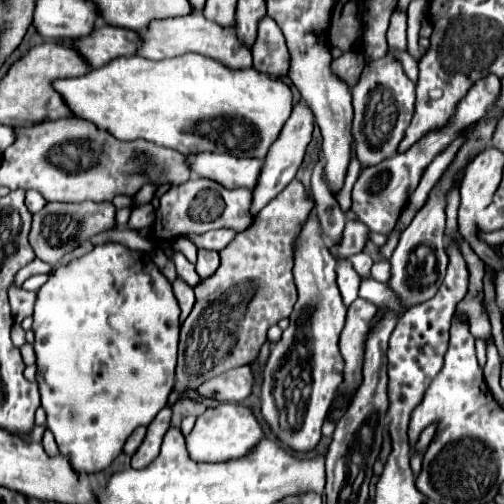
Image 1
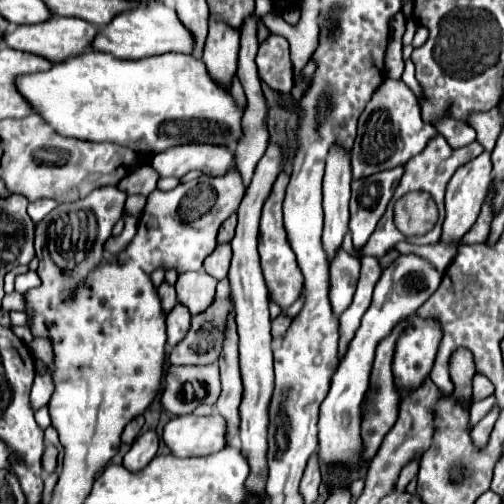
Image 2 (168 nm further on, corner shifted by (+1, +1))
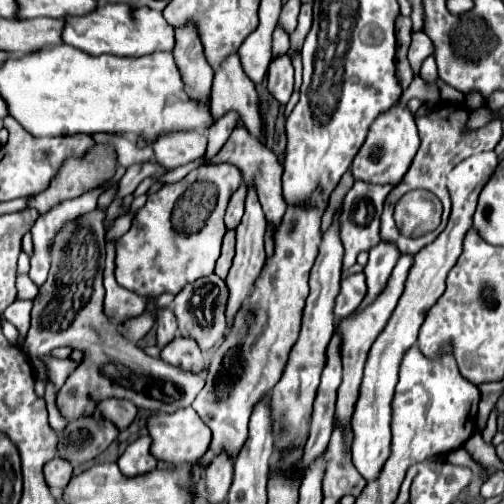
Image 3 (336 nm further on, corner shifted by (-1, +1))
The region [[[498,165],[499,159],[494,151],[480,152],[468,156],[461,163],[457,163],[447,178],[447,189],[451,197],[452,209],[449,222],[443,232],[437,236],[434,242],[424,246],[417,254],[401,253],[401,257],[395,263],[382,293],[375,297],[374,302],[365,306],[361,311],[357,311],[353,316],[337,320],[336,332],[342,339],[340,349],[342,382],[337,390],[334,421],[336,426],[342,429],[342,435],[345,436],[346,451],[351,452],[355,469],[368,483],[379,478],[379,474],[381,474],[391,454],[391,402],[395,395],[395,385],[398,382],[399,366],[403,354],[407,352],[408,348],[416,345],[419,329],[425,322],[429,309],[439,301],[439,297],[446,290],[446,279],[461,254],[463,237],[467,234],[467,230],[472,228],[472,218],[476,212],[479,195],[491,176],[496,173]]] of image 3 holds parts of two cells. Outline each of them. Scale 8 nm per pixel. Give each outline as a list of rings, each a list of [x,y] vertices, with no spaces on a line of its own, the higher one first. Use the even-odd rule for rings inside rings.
[[[485,151],[468,156],[461,163],[457,163],[448,174],[447,189],[452,202],[449,222],[434,242],[424,246],[414,255],[399,303],[384,330],[369,349],[359,398],[351,421],[352,434],[354,434],[352,462],[354,462],[355,469],[368,483],[379,478],[391,454],[391,402],[395,395],[395,385],[398,382],[399,366],[403,354],[408,348],[416,345],[419,329],[425,322],[429,309],[439,301],[439,297],[446,290],[446,279],[461,254],[463,237],[467,234],[467,230],[472,228],[472,218],[476,212],[479,195],[491,176],[496,173],[498,165],[499,159],[496,152]]]
[[[403,254],[395,263],[395,267],[391,271],[389,279],[384,286],[382,293],[375,297],[374,302],[365,306],[361,311],[357,311],[353,316],[341,318],[337,320],[336,332],[341,336],[342,345],[340,355],[342,355],[342,382],[337,390],[336,407],[334,413],[334,421],[336,426],[342,429],[342,435],[345,436],[346,451],[352,451],[352,415],[355,411],[355,405],[359,398],[360,386],[364,375],[364,366],[369,354],[369,349],[374,344],[375,339],[378,338],[381,331],[384,330],[385,325],[389,322],[397,304],[399,297],[403,293],[405,281],[409,275],[412,262],[414,261],[413,254]]]

